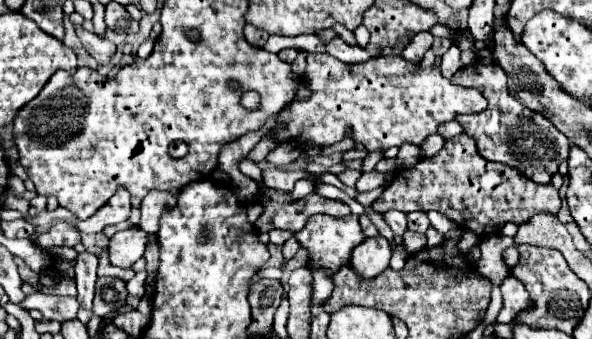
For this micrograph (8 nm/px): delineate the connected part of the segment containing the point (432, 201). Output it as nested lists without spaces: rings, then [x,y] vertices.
[[[460,134],[448,138],[444,148],[432,158],[420,158],[412,168],[398,168],[392,176],[392,184],[386,186],[372,208],[380,214],[388,210],[400,210],[404,214],[414,210],[438,210],[460,228],[472,230],[480,242],[484,236],[502,230],[506,222],[520,226],[540,212],[556,216],[560,210],[560,196],[552,184],[532,184],[532,180],[520,176],[516,168],[484,160],[478,154],[472,136]]]

